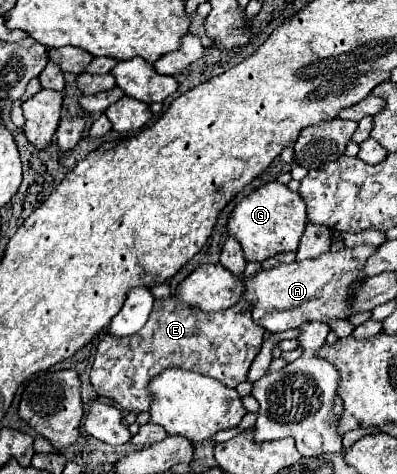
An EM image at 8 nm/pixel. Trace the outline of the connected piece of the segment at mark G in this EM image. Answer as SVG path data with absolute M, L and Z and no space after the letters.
M272 181L246 195L230 213L226 223L228 237L240 241L246 261L264 261L282 251L296 251L306 227L306 205L302 197L286 185Z

